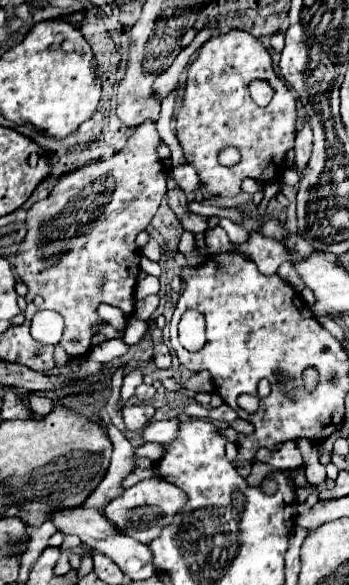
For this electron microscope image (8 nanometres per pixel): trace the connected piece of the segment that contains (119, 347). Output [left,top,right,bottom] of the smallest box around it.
[92,339,128,363]

